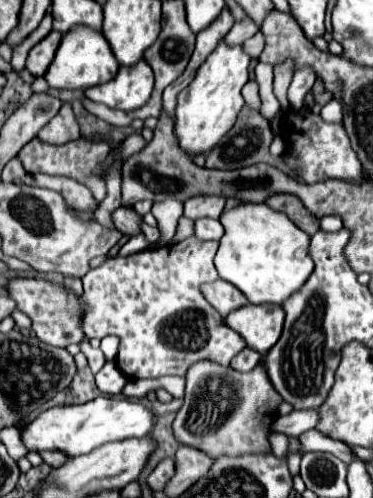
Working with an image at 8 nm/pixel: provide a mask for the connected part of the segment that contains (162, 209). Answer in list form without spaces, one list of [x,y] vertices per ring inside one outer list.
[[[174,199],[164,201],[164,203],[154,203],[152,205],[152,215],[156,217],[158,229],[162,231],[160,241],[168,243],[174,237],[174,233],[176,233],[178,219],[182,217],[182,203],[174,201]]]

